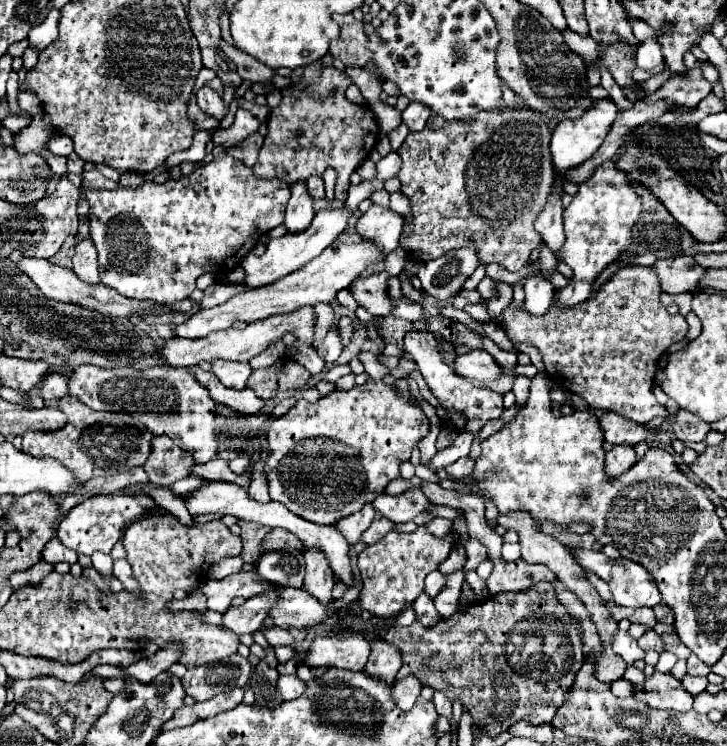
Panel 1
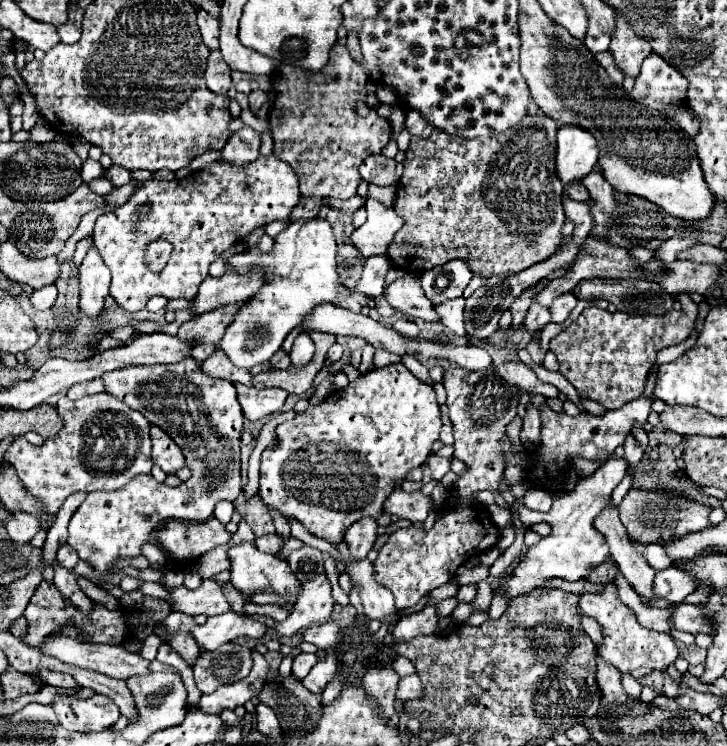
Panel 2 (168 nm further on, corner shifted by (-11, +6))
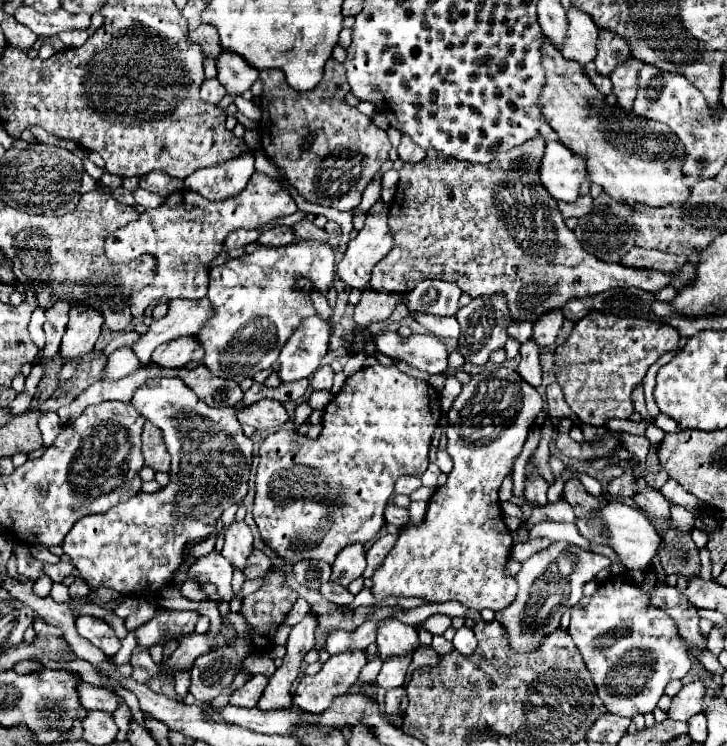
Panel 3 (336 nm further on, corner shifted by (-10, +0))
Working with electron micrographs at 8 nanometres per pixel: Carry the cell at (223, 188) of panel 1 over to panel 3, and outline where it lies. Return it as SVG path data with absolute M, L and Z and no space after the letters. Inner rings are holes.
M255 172L241 194L223 202L211 202L187 190L173 192L171 202L167 200L155 210L145 210L137 222L131 222L115 230L107 238L105 250L111 262L121 262L121 264L131 262L143 254L151 254L157 258L157 274L153 282L131 298L131 312L135 318L141 318L145 310L161 298L167 300L205 298L209 286L207 264L223 250L223 240L229 232L237 228L245 228L245 230L261 228L263 224L275 218L283 218L295 212L297 212L297 204L293 202L293 198L269 176Z

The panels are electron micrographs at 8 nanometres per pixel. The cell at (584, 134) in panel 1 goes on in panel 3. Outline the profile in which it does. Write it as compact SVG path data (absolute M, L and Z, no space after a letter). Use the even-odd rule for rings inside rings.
M547 142L545 156L541 158L541 164L539 164L539 182L555 200L575 202L579 198L579 184L585 178L587 178L587 170L585 170L585 160L581 156L575 156L561 142Z

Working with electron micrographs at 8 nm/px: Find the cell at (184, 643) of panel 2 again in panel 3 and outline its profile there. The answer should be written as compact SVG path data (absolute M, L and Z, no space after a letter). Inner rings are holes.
M181 670L175 674L175 691L181 700L185 698L185 694L189 692L189 672Z

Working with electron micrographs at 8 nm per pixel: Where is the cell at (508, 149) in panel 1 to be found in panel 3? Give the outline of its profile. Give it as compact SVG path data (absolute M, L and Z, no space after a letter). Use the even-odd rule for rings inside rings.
M539 136L519 148L499 154L489 164L469 164L455 158L445 158L429 150L423 162L403 164L401 180L393 204L389 208L389 230L395 238L391 252L379 262L371 274L371 288L379 292L407 294L415 284L427 278L455 282L461 292L471 298L505 294L513 322L535 322L547 310L561 308L571 298L601 294L609 288L641 288L647 292L661 290L669 284L671 274L653 270L635 270L621 264L607 264L583 250L575 234L565 226L557 202L537 182L537 168L545 152L545 142Z

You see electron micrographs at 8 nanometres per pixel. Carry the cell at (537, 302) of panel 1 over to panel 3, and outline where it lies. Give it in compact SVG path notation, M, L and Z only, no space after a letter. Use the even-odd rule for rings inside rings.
M527 340L521 346L521 362L517 366L517 372L521 378L531 384L533 388L539 388L541 384L541 364L539 364L539 346L535 346L535 340Z

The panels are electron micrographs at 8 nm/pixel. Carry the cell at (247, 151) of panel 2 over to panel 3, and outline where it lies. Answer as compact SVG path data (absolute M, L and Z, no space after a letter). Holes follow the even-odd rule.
M241 154L221 166L195 170L191 176L185 178L185 190L197 192L203 198L215 202L237 196L255 172L253 162L255 158L251 154Z

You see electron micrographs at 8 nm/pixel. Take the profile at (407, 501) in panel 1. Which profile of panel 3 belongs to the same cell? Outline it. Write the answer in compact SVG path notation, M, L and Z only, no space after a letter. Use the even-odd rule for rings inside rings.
M389 504L385 508L385 520L389 524L395 524L395 526L405 526L409 522L409 514L407 514L407 508L397 508L393 504Z

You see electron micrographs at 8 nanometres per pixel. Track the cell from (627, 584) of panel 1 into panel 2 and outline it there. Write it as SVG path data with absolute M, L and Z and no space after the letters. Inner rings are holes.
M670 566L664 570L656 570L652 590L654 590L656 598L660 598L660 600L666 600L666 602L680 600L682 602L688 594L692 594L696 590L696 584L680 568Z

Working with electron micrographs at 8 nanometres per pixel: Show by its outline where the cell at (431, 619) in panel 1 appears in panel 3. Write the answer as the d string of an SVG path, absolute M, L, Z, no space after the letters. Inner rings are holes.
M405 656L405 658L389 658L389 660L383 664L383 668L381 668L375 684L381 686L381 688L385 688L385 690L403 686L409 664L411 664L411 658L409 658L409 656Z

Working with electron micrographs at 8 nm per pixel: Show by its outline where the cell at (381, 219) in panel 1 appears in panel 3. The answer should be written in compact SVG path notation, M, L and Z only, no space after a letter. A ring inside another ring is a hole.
M387 210L367 214L363 230L349 242L349 248L337 264L337 276L349 288L363 290L369 284L373 266L383 260L393 248L393 238L387 226Z

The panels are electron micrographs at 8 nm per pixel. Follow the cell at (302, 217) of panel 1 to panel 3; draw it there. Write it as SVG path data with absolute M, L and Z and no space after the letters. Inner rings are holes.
M299 242L289 244L281 248L257 248L253 254L239 256L235 260L229 260L221 266L211 268L209 272L209 302L213 308L213 316L205 322L205 326L195 334L199 344L203 346L205 354L201 358L201 364L207 366L215 376L219 378L231 378L235 382L241 382L245 378L251 378L253 374L261 370L269 370L275 366L277 356L287 342L287 338L297 330L299 322L307 316L315 314L313 308L313 292L303 296L303 292L295 290L293 284L297 278L307 278L313 288L319 288L323 294L327 294L327 286L333 284L335 278L335 252L329 244L323 242Z

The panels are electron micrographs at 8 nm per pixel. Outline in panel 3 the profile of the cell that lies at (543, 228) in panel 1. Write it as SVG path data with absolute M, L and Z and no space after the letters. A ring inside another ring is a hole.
M511 322L509 324L509 336L515 338L519 344L527 342L527 338L531 338L531 332L533 332L531 322Z

